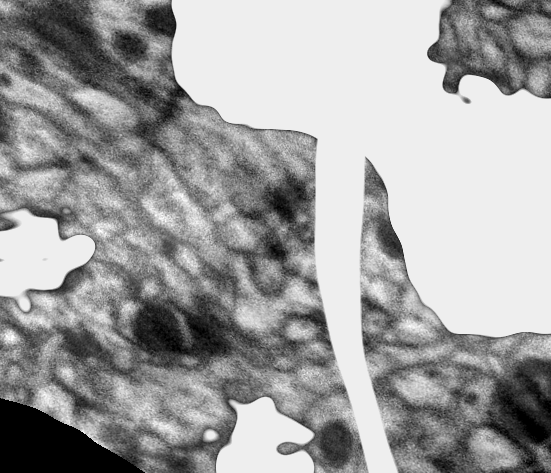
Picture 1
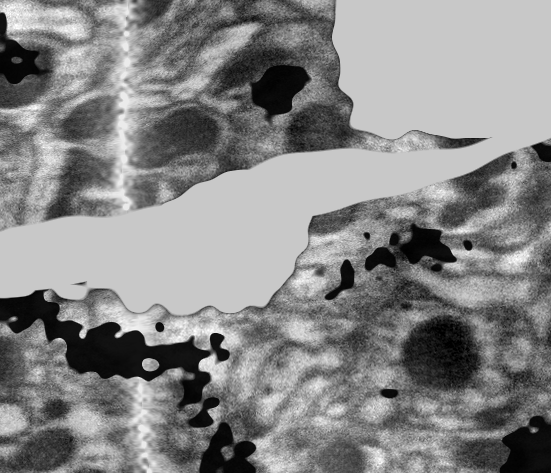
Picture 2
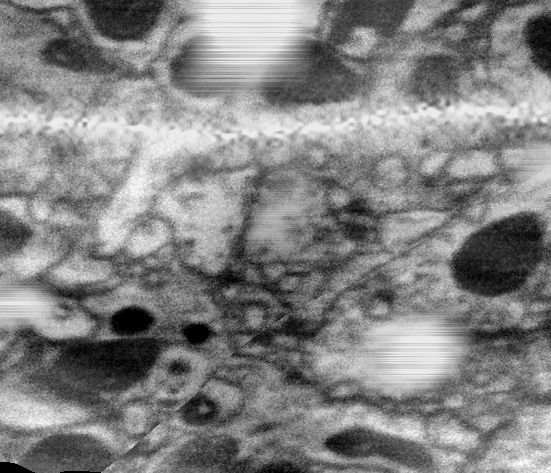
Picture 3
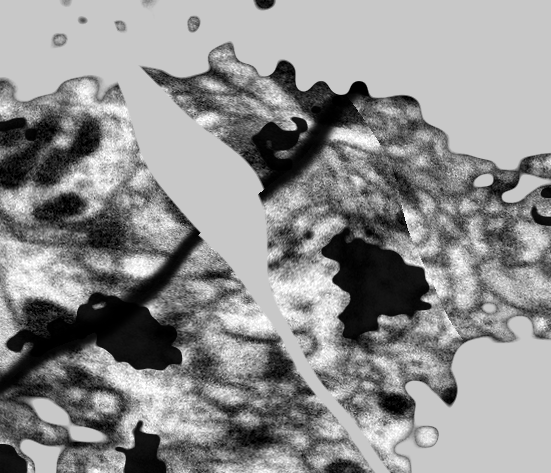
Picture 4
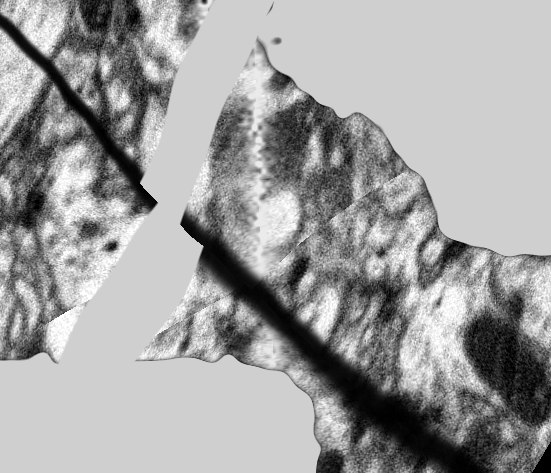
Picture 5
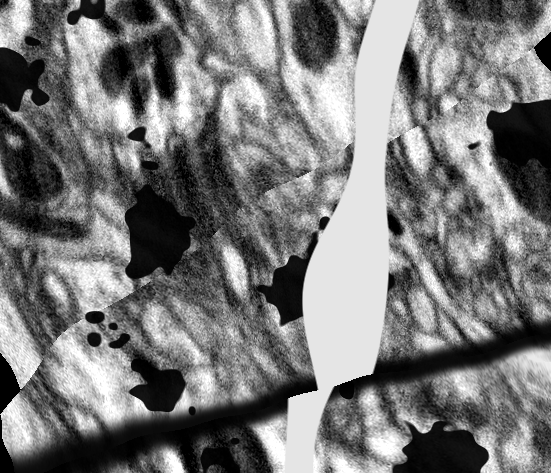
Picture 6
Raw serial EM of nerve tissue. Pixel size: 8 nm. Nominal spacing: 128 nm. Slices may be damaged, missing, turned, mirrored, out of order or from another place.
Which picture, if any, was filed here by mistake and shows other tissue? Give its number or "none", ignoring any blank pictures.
none

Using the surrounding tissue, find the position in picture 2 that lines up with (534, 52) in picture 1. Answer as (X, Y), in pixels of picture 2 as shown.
(80, 43)

